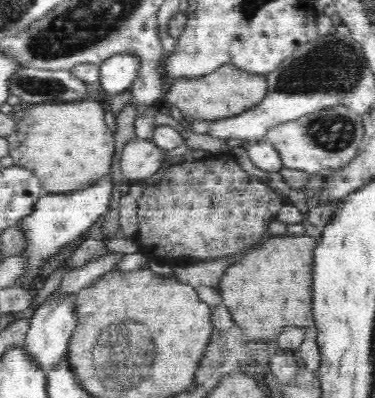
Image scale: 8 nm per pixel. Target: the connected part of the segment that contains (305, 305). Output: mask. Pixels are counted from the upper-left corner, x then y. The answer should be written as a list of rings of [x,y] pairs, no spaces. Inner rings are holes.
[[[275,235],[263,246],[249,249],[227,267],[218,284],[222,302],[231,312],[236,326],[252,342],[277,338],[287,326],[315,326],[312,314],[314,250],[318,242],[303,235]]]

